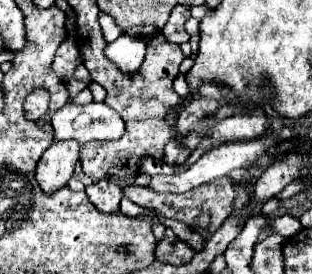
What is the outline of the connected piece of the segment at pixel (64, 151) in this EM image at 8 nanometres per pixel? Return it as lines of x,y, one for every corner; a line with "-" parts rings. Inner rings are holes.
66,139
54,141
44,151
36,167
36,181
46,193
64,187
74,175
74,165
80,161
80,147
80,141

